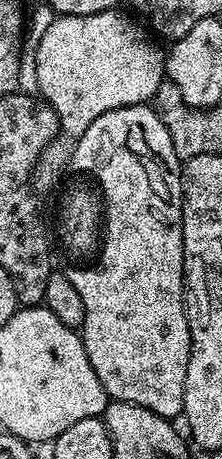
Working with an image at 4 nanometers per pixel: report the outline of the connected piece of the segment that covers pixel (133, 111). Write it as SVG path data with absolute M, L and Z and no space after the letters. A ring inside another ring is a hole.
M150 105L126 106L117 108L113 112L105 112L85 128L75 144L75 150L71 153L71 163L95 167L96 173L103 179L103 185L107 190L107 201L110 206L110 234L108 235L108 246L103 258L103 266L99 270L87 274L72 274L69 280L77 293L81 295L85 303L85 320L81 327L83 347L89 356L89 364L93 364L93 372L97 372L97 380L105 388L108 399L116 402L128 402L137 404L141 408L149 408L149 412L157 412L157 416L168 420L178 419L183 413L185 404L185 376L189 364L189 352L191 351L191 333L189 332L189 320L187 319L187 303L185 301L185 279L183 277L183 167L181 162L131 162L131 158L123 156L123 146L119 146L125 136L133 136L133 132L151 132L159 130L161 134L169 134L166 121L155 110L150 110Z

